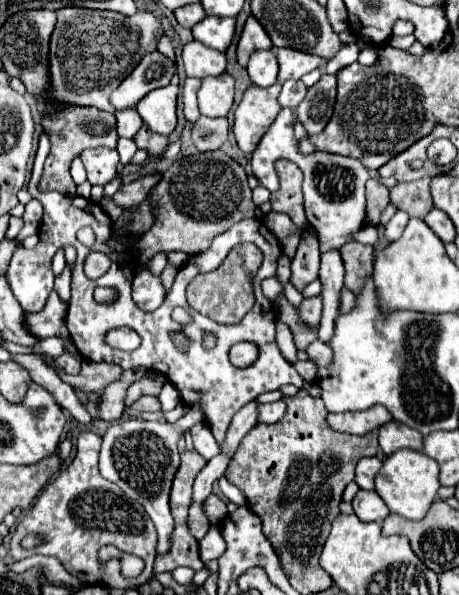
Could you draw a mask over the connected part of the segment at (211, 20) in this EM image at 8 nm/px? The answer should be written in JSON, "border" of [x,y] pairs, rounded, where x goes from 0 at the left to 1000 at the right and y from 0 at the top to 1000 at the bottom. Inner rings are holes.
{"border":[[[447,29],[429,42],[420,42],[420,62],[442,76],[490,86],[512,55],[512,32],[499,29]]]}

